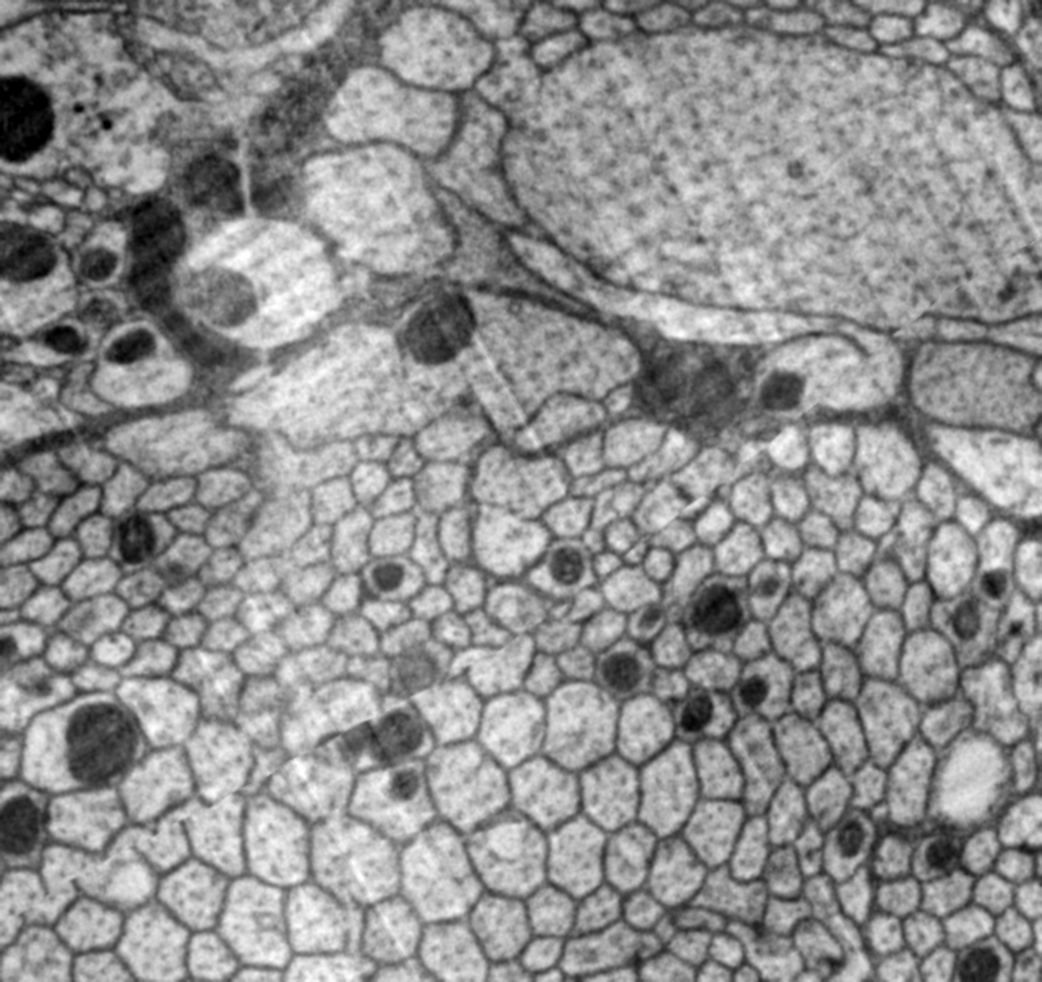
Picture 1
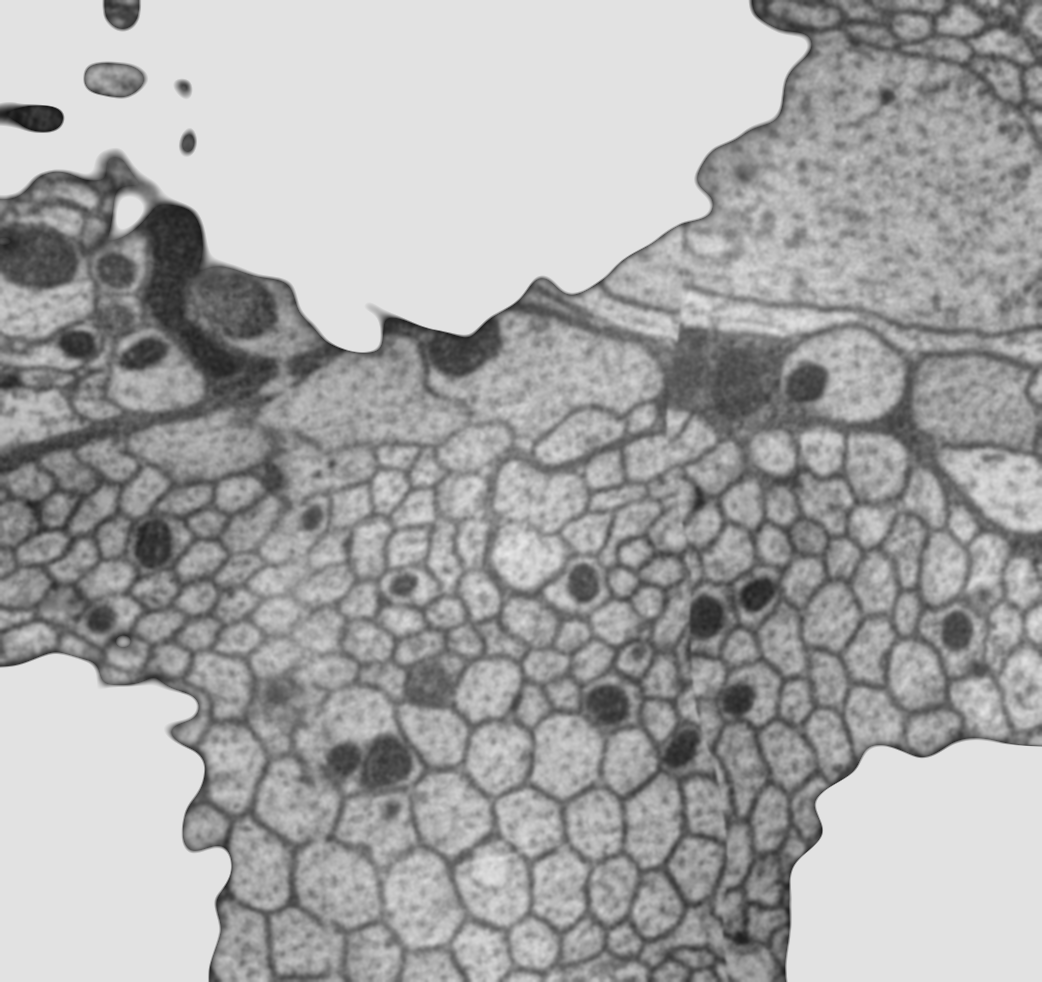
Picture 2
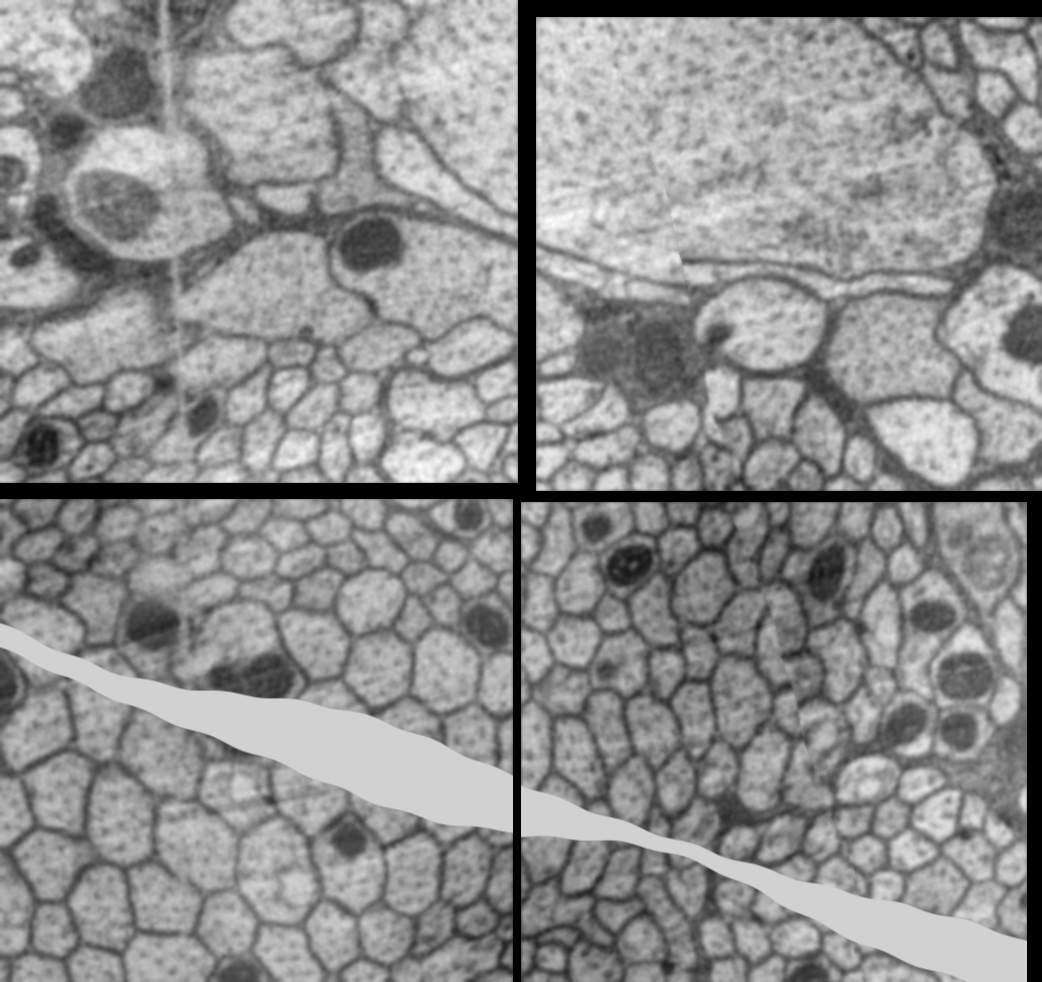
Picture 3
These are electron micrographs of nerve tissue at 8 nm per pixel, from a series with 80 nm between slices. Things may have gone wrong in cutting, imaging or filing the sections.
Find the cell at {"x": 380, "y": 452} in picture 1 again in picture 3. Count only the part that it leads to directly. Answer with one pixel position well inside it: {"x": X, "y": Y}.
{"x": 283, "y": 352}

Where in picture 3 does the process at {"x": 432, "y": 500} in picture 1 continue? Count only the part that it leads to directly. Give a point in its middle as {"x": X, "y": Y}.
{"x": 360, "y": 392}

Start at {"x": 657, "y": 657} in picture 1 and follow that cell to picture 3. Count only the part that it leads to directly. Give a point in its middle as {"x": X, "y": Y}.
{"x": 542, "y": 610}

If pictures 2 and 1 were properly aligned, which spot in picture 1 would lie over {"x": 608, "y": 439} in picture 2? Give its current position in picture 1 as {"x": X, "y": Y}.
{"x": 591, "y": 422}

